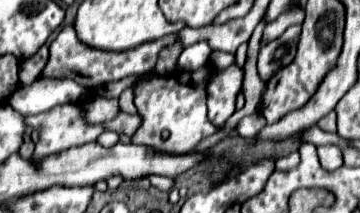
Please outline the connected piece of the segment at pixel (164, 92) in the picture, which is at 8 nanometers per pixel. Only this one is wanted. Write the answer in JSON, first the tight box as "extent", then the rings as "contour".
{"extent":[132,68,222,152],"contour":[[[202,68],[196,72],[178,72],[168,78],[154,78],[140,82],[134,90],[134,104],[138,114],[142,114],[142,124],[132,136],[134,144],[152,144],[160,150],[168,152],[190,152],[204,138],[218,134],[222,128],[214,126],[208,120],[206,110],[206,82],[210,68]]]}

